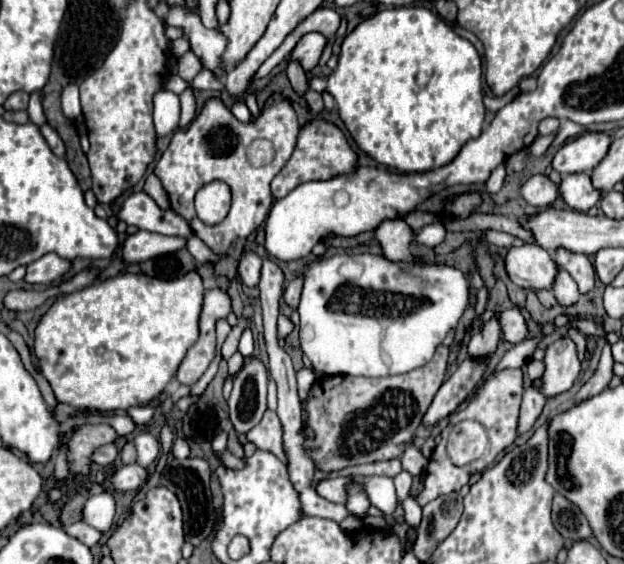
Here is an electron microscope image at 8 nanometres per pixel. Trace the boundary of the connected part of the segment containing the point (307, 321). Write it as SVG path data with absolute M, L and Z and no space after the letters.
M337 254L329 258L319 258L313 266L307 268L305 272L305 286L299 302L299 340L301 340L301 350L305 356L311 360L313 368L323 372L323 374L351 374L351 376L393 376L393 374L405 374L409 370L415 370L419 366L425 366L437 348L437 344L443 342L445 334L457 326L459 318L463 316L465 308L469 302L469 292L467 292L467 280L465 276L451 266L437 266L437 264L425 264L425 266L409 266L405 262L389 262L387 258L373 256L373 254L359 254L359 256L347 256L347 254Z

